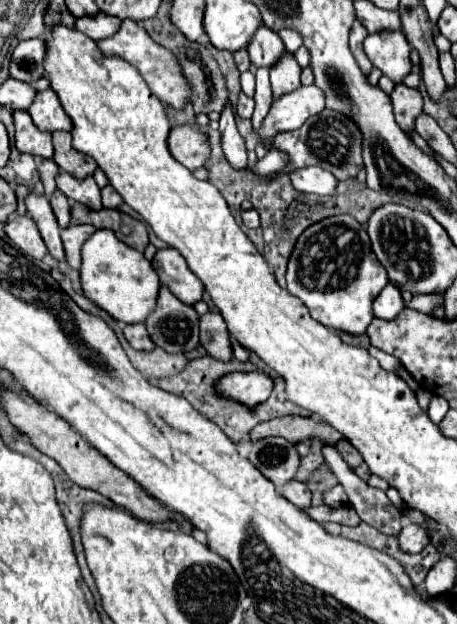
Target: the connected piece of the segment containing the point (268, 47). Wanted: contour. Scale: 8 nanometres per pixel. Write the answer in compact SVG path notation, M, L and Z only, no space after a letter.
M261 26L257 30L257 36L253 36L247 52L249 52L251 62L257 68L271 68L271 66L275 66L281 60L281 56L287 50L285 50L281 38L273 30Z

